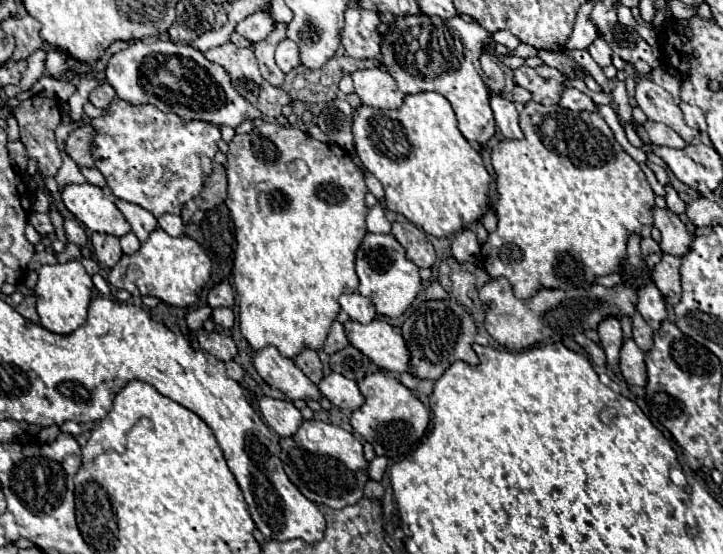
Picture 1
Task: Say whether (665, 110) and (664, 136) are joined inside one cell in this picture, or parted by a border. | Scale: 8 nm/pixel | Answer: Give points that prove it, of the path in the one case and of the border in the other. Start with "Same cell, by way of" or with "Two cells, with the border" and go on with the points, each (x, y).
Two cells, with the border (648, 119), (658, 123), (665, 123), (689, 144)

